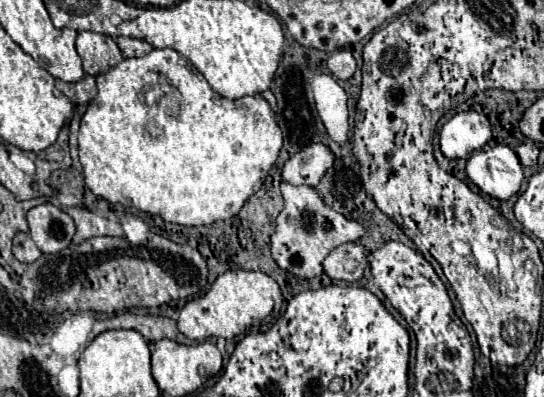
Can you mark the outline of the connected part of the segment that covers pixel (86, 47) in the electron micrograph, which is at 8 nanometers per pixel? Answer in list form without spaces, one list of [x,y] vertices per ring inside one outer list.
[[[80,32],[76,40],[76,50],[84,62],[84,72],[98,76],[108,72],[122,60],[122,52],[112,36],[96,32]]]

